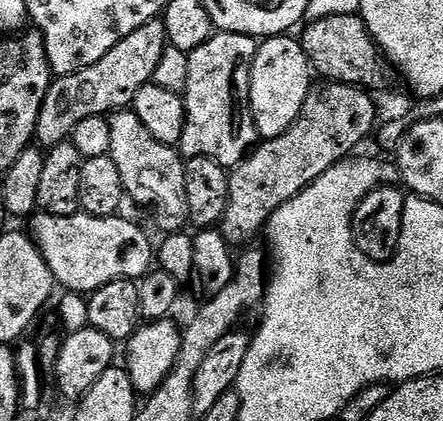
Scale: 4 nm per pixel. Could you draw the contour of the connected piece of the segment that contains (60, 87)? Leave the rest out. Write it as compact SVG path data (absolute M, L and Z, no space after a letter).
M163 20L148 21L138 27L138 31L126 35L118 47L106 51L98 63L57 76L46 93L35 140L44 147L60 145L71 138L74 127L78 127L82 119L111 115L129 108L138 91L153 84L158 63L162 63L169 47L168 28Z

